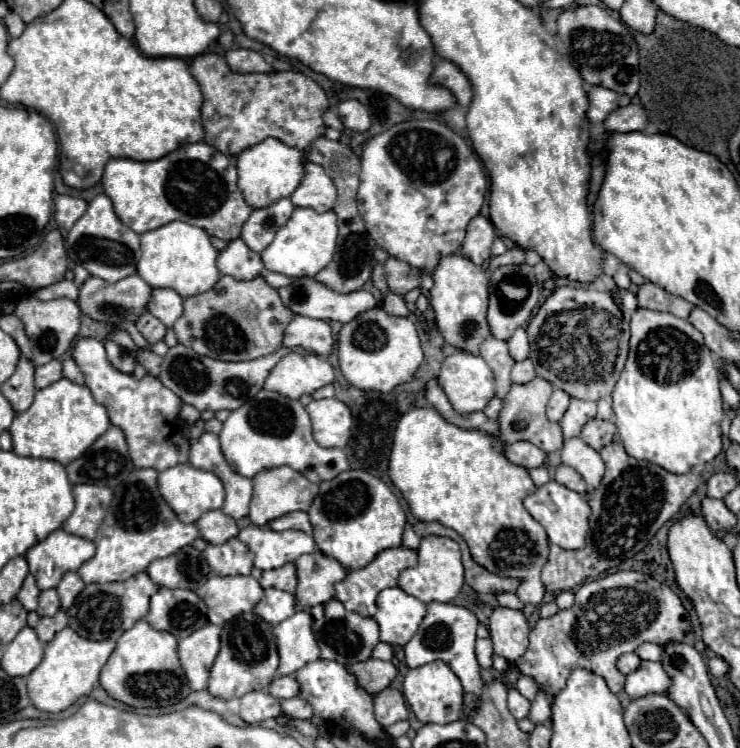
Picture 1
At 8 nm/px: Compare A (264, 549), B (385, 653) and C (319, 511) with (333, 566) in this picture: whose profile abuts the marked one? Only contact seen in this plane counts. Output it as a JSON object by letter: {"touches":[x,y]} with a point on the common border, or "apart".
{"A":{"touches":[304,554]},"B":"apart","C":{"touches":[332,558]}}

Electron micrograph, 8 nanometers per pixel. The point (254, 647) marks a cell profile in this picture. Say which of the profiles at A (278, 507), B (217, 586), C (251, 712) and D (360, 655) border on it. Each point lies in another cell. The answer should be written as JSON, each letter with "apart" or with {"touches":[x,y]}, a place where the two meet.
{"A":"apart","B":{"touches":[236,616]},"C":{"touches":[248,692]},"D":"apart"}

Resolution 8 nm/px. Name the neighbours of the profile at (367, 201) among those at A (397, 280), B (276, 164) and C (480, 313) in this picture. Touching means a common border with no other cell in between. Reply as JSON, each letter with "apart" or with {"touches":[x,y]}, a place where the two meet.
{"A":{"touches":[404,261]},"B":"apart","C":{"touches":[442,258]}}

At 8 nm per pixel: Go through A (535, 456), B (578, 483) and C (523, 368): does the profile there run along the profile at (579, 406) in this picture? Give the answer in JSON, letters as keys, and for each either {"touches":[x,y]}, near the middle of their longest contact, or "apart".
{"A":"apart","B":"apart","C":"apart"}

